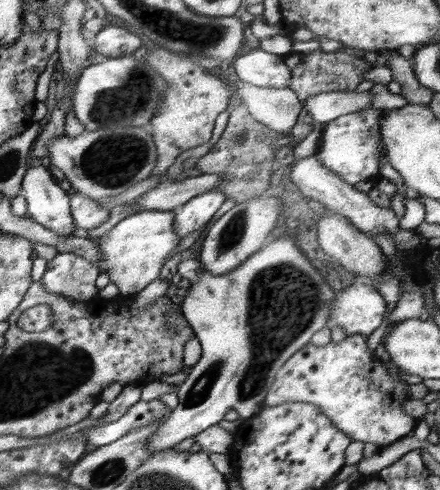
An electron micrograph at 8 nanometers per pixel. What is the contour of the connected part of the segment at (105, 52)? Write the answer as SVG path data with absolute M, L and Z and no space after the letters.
M108 24L94 38L94 46L100 59L132 55L140 47L142 38L133 29Z

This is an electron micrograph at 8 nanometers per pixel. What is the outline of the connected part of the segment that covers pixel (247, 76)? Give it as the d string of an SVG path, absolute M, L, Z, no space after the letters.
M262 48L242 52L232 62L232 66L242 82L262 88L286 87L292 78L292 71L282 56L266 52Z

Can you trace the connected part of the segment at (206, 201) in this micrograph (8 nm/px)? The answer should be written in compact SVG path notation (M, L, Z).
M213 189L194 196L174 210L174 231L180 235L180 240L210 222L224 202L226 195Z

